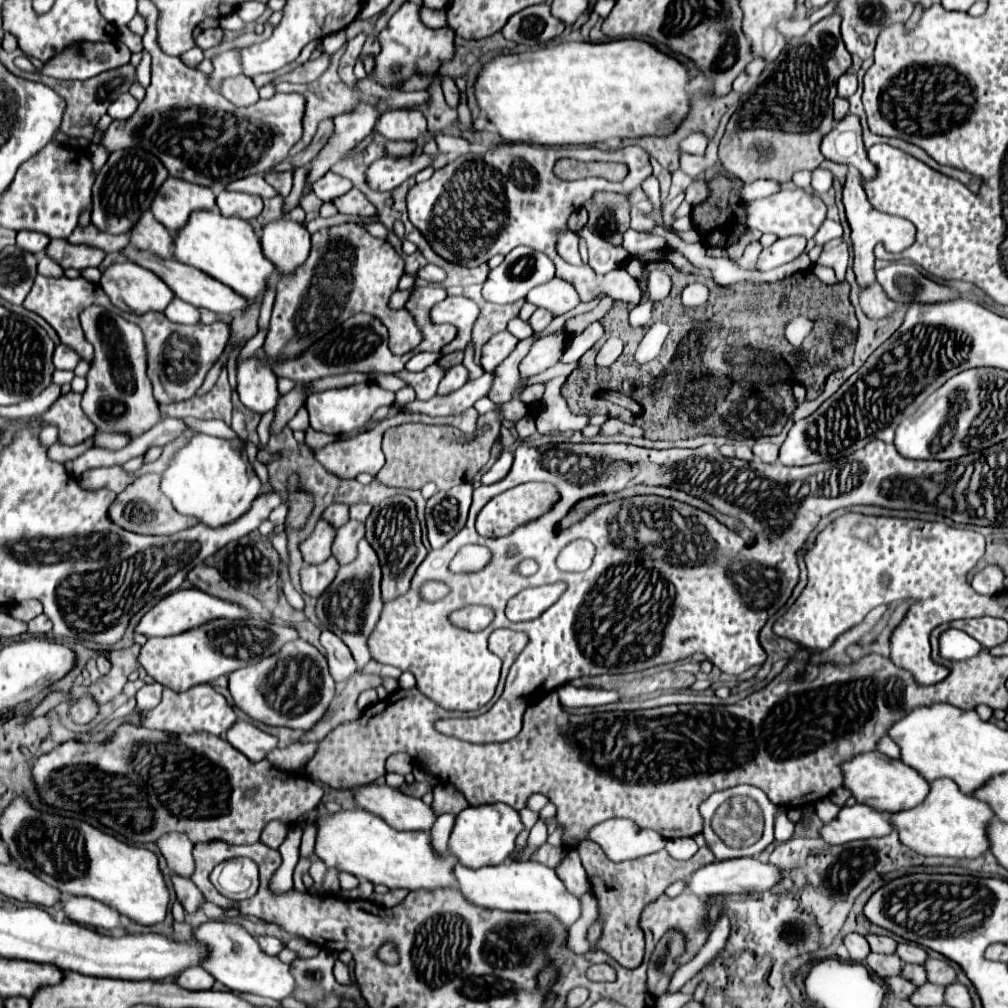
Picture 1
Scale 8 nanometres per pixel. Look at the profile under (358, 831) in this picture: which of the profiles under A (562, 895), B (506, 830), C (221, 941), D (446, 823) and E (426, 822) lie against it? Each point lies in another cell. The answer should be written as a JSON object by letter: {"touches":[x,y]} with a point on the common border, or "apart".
{"A":{"touches":[454,875]},"B":{"touches":[454,856]},"C":"apart","D":{"touches":[432,846]},"E":{"touches":[389,824]}}

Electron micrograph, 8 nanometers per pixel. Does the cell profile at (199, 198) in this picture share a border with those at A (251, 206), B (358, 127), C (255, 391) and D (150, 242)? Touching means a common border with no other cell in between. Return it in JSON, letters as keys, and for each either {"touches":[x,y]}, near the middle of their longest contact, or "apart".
{"A":{"touches":[215,199]},"B":"apart","C":"apart","D":{"touches":[160,222]}}

